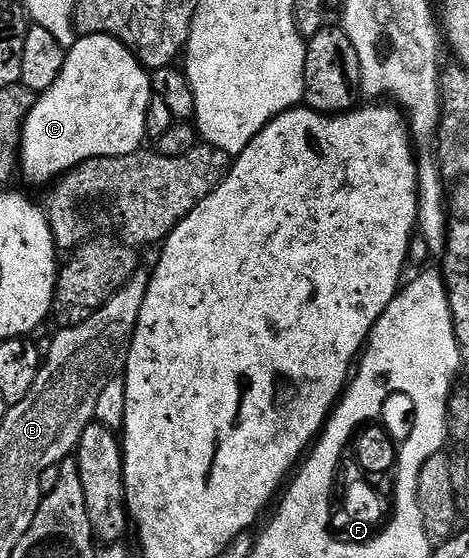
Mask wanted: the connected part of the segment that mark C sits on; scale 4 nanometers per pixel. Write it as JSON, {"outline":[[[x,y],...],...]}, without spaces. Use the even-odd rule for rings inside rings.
{"outline":[[[84,35],[76,38],[75,44],[67,51],[67,56],[57,81],[53,81],[53,85],[49,85],[49,89],[36,98],[35,103],[31,106],[30,113],[27,114],[27,119],[23,123],[23,134],[19,144],[18,157],[18,162],[21,164],[21,175],[23,171],[24,177],[31,183],[48,182],[47,184],[50,184],[58,179],[60,175],[67,174],[77,165],[81,165],[90,159],[108,159],[118,155],[132,155],[134,151],[138,151],[144,146],[143,138],[147,135],[147,110],[151,107],[151,101],[153,103],[151,76],[147,68],[135,58],[135,54],[124,43],[108,35]]]}

